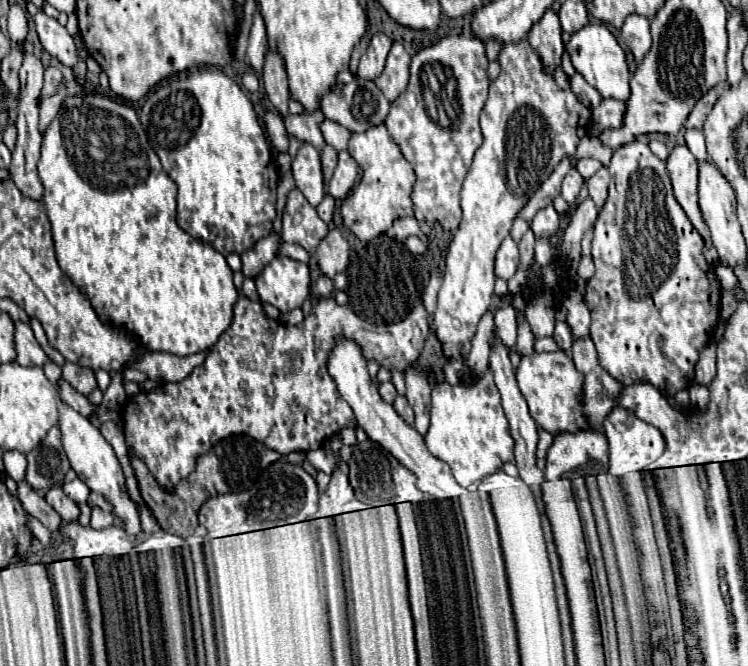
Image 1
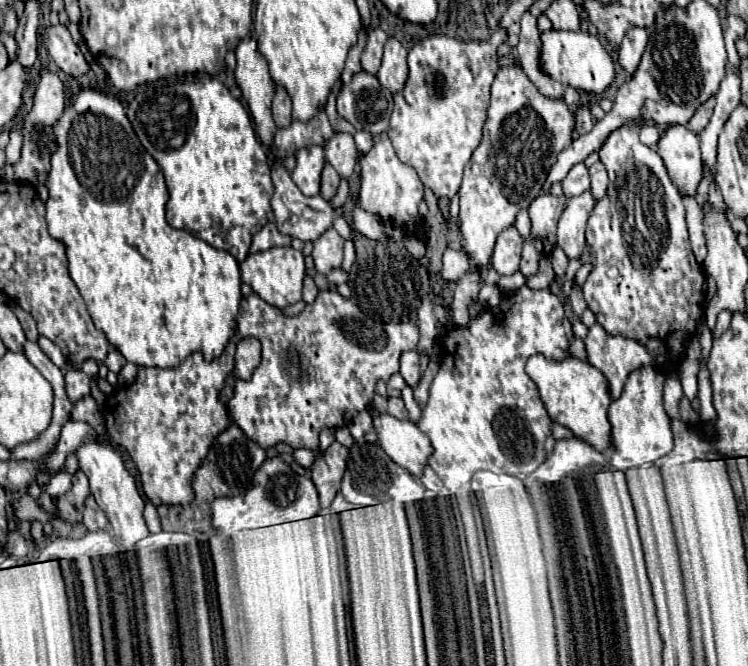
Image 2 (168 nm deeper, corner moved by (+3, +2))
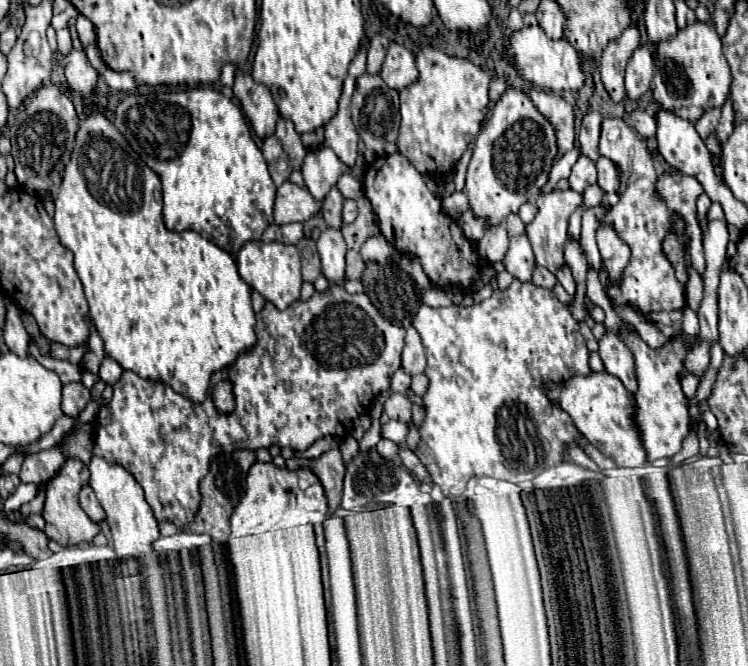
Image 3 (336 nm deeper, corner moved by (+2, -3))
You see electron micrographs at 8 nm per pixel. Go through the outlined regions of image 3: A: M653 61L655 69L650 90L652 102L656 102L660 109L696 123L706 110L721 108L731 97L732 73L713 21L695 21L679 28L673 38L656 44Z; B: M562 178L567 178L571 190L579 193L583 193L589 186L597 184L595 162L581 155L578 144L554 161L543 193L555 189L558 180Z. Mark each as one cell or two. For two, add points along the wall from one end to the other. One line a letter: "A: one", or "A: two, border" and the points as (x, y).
A: one
B: two, border (580, 154), (571, 166), (567, 179)

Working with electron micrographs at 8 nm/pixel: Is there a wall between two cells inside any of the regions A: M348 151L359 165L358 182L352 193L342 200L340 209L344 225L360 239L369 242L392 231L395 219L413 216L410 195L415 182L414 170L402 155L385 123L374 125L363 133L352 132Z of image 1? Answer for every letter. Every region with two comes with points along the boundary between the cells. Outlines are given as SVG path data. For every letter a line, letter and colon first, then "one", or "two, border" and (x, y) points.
A: one

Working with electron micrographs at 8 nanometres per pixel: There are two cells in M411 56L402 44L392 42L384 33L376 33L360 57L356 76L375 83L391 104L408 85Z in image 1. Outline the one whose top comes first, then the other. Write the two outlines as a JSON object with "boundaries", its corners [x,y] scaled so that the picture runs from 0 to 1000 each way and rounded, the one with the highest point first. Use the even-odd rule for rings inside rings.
{"boundaries":[[[[513,50],[500,51],[493,63],[492,74],[481,86],[476,114],[480,119],[500,123],[505,114],[511,113],[523,68],[525,68],[525,63]]],[[[525,63],[511,113],[499,123],[521,156],[541,137],[545,128],[549,84],[537,66]]]]}

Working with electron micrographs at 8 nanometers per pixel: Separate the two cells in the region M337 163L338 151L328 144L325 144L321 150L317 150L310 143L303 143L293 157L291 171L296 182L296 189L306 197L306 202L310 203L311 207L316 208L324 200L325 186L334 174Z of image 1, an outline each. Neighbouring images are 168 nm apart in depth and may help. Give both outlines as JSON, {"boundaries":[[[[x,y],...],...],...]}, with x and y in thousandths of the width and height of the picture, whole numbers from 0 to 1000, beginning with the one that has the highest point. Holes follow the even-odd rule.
{"boundaries":[[[[405,215],[392,236],[389,257],[396,284],[409,296],[416,311],[424,311],[434,297],[434,273],[429,254],[426,225]]],[[[434,216],[434,221],[426,225],[429,254],[433,264],[434,276],[441,272],[444,261],[452,245],[452,227],[443,221],[443,218]]]]}

